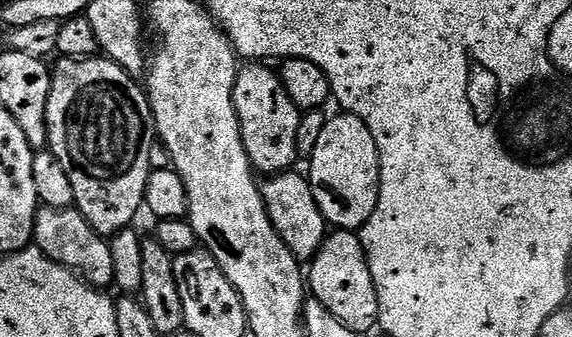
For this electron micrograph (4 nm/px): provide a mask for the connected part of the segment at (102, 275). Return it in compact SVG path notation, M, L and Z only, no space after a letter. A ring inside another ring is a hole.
M39 207L34 219L33 247L39 248L52 262L74 272L86 283L99 290L106 290L114 283L112 274L112 250L110 241L102 236L84 218L84 214L73 208Z

